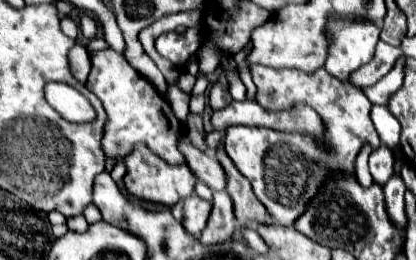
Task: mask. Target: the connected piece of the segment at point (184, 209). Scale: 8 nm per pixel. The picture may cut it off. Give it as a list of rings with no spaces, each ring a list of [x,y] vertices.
[[[196,194],[186,198],[186,200],[180,200],[174,208],[172,208],[172,214],[174,218],[186,228],[188,234],[192,236],[200,236],[202,230],[206,228],[208,224],[208,218],[210,218],[210,212],[212,212],[212,202],[208,200],[202,200],[198,198]]]

